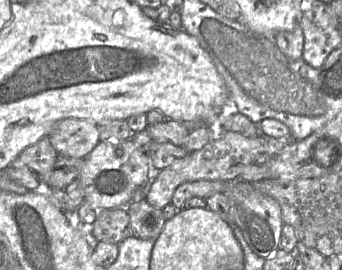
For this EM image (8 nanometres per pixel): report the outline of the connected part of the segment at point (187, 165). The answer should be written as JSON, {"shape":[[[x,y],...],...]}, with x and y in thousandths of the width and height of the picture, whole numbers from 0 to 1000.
{"shape":[[[678,485],[649,489],[640,511],[617,519],[594,548],[564,559],[488,622],[453,637],[453,663],[442,678],[427,741],[442,763],[474,778],[503,748],[503,726],[523,685],[576,667],[681,667],[699,656],[713,622],[751,578],[772,567],[772,507],[760,500],[716,504]]]}

